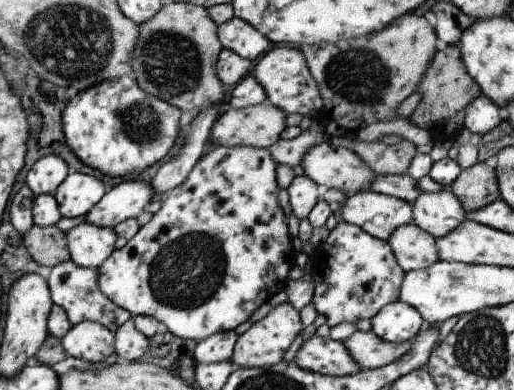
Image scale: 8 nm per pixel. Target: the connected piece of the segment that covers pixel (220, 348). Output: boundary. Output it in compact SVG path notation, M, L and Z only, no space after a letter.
M234 330L218 332L196 342L192 355L195 363L229 361L236 343L237 334Z

